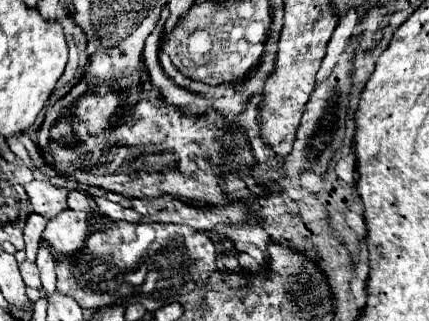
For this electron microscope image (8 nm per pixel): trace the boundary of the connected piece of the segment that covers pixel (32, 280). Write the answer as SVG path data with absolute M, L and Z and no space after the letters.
M23 261L19 263L19 271L21 271L21 277L25 281L27 287L35 287L35 289L41 289L41 281L39 281L39 269L35 263L31 261Z

